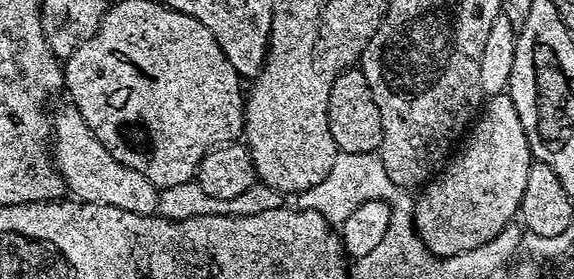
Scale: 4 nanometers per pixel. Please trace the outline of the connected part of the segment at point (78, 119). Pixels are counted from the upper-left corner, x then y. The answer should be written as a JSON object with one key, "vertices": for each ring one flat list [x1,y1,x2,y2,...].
{"vertices":[[65,106,52,120,52,128,56,139,52,144,54,167,62,176,65,191,73,199,83,204,103,204,116,206,122,212,131,212,141,216,153,216,157,210,159,189,155,188,144,174,136,174,136,170,126,168,92,134,84,118,73,106]]}

